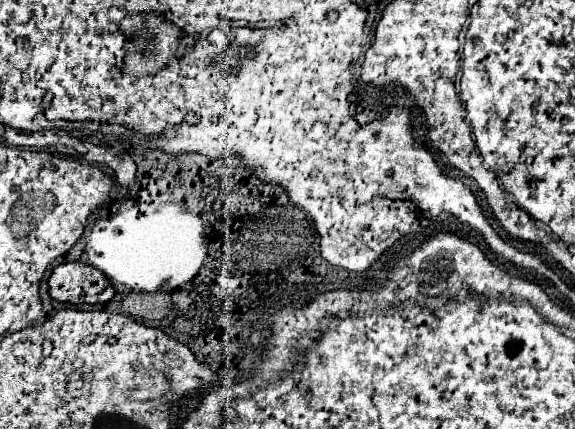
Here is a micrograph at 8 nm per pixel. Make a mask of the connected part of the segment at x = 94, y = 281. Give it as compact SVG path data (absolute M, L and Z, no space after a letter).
M81 261L57 265L49 277L49 295L63 303L107 303L115 289L101 271Z

